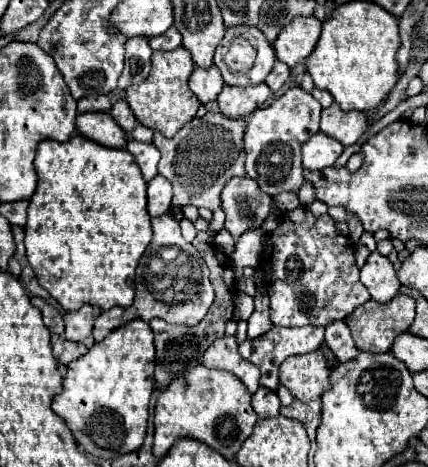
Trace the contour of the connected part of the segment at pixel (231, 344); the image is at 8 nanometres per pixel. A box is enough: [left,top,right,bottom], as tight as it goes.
[201,336,259,394]

